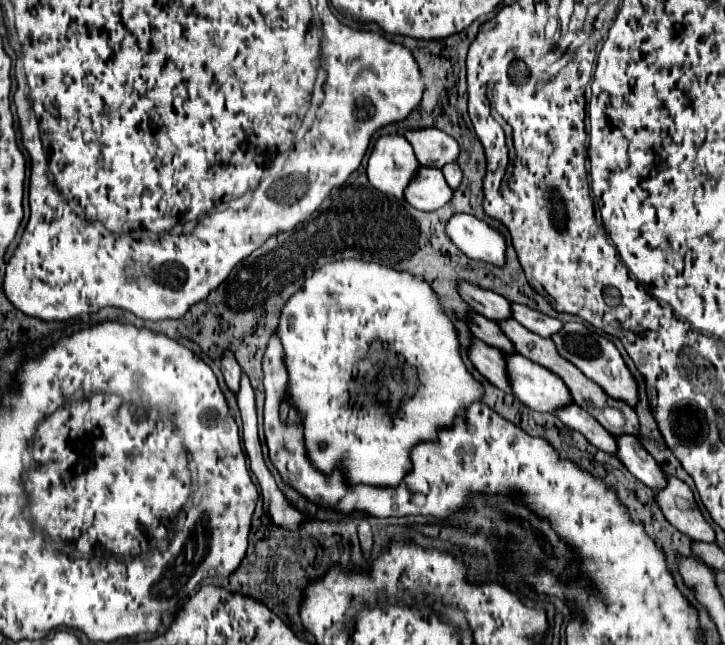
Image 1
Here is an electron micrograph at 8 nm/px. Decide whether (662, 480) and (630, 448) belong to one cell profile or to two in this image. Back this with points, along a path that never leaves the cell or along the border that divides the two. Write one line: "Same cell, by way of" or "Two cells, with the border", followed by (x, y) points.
Same cell, by way of (642, 474)

